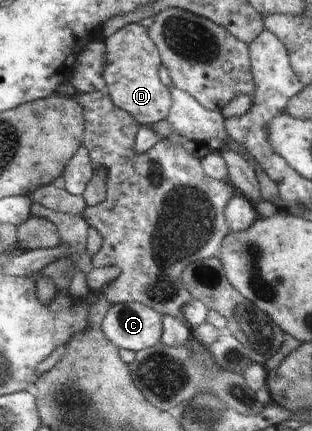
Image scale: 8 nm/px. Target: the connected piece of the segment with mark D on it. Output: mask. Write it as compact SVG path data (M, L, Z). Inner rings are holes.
M128 23L103 42L107 59L102 76L111 103L127 112L139 126L165 120L172 97L170 90L160 82L159 70L162 63L146 28L138 23Z

